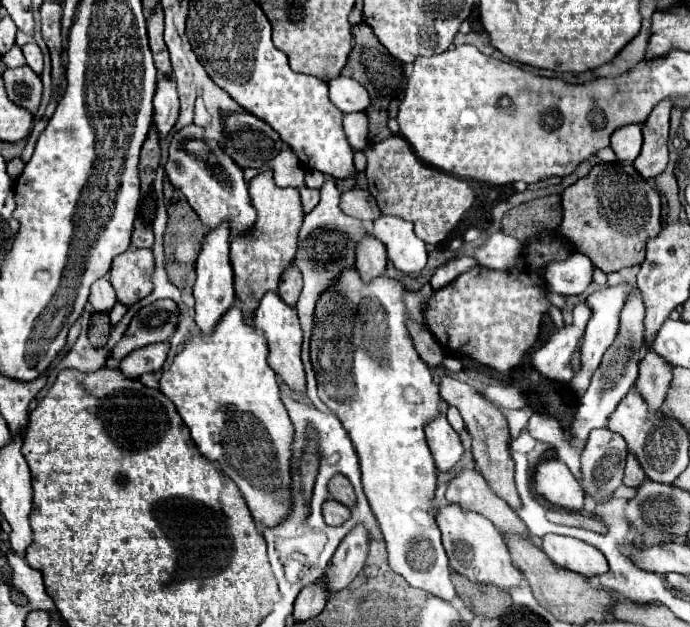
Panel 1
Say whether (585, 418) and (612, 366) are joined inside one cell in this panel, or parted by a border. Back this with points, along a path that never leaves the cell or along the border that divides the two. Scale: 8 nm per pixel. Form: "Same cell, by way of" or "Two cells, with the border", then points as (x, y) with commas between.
Same cell, by way of (595, 400)

